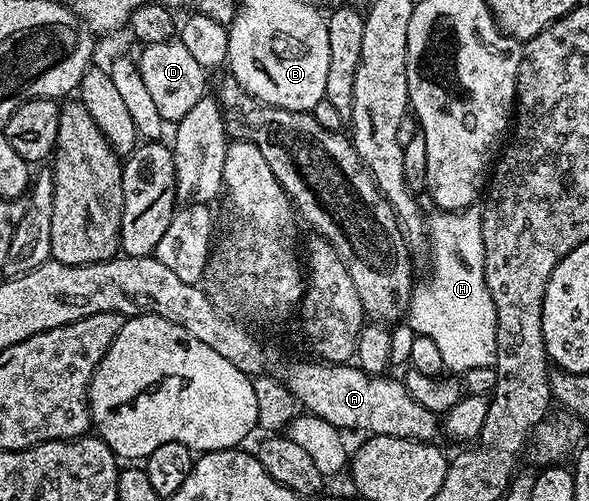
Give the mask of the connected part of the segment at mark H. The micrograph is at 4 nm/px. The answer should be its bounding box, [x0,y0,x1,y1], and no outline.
[406,206,498,374]

